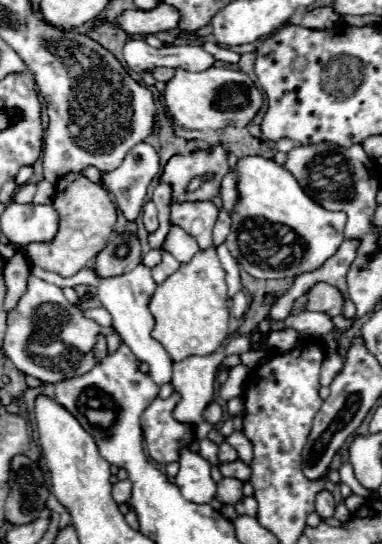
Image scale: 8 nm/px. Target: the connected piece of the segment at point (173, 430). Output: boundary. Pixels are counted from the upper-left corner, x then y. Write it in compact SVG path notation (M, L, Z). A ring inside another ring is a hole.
M176 391L168 399L156 397L140 417L148 453L160 465L178 461L180 451L190 447L194 441L194 425L176 421L172 417L178 401L180 395Z

